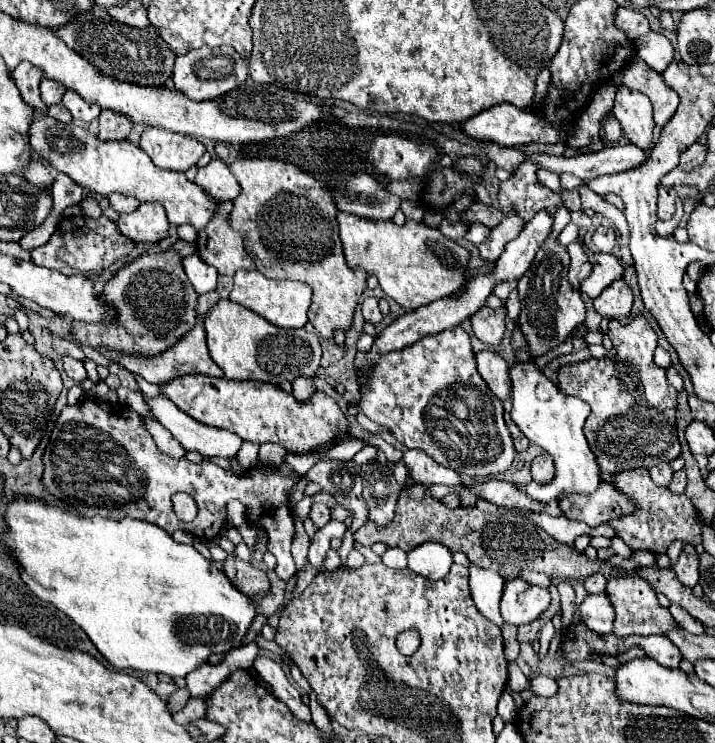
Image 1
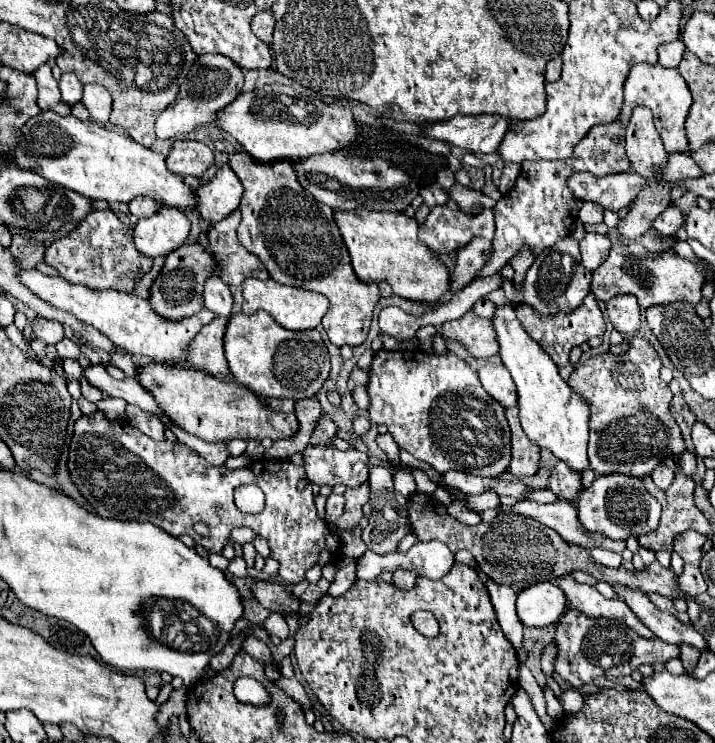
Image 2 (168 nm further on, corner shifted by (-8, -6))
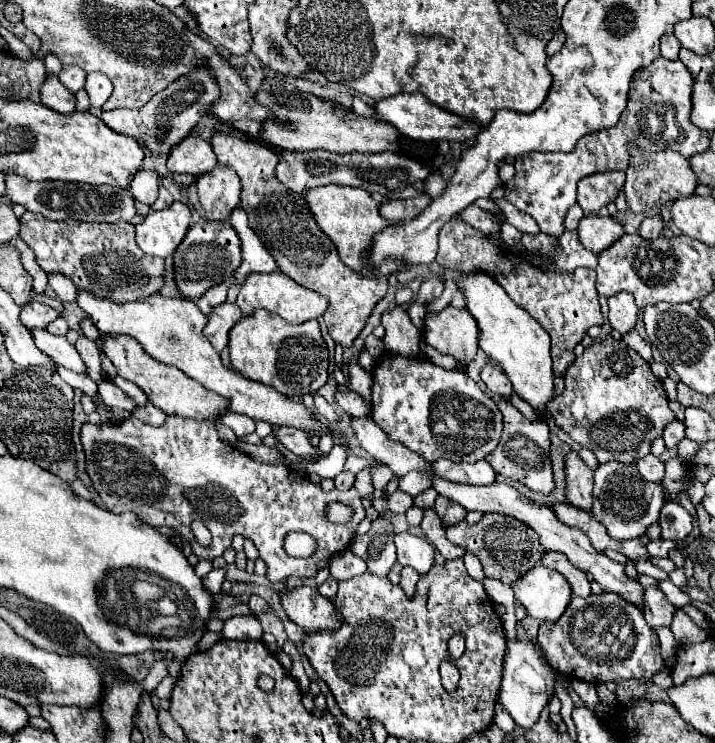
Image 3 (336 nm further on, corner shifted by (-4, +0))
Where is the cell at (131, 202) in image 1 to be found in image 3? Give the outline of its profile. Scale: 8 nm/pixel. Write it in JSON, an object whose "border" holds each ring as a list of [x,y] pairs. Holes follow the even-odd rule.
{"border":[[[139,170],[131,182],[131,194],[139,204],[153,204],[157,200],[159,174],[153,170]]]}

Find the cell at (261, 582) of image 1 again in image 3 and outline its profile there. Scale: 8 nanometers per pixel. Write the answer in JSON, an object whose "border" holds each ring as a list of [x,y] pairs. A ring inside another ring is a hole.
{"border":[[[309,586],[285,590],[279,594],[279,598],[285,614],[307,632],[337,630],[341,624],[341,616],[337,614],[335,606],[331,606],[333,602]]]}

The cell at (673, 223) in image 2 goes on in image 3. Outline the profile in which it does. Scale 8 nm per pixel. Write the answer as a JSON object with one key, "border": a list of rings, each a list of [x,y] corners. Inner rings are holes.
{"border":[[[657,214],[657,216],[649,216],[643,220],[641,228],[639,228],[639,236],[647,238],[647,240],[655,240],[659,238],[663,232],[663,218]]]}

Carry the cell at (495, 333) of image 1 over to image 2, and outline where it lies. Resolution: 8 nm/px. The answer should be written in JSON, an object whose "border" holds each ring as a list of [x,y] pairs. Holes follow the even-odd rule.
{"border":[[[467,312],[457,320],[449,320],[439,328],[445,340],[461,342],[473,358],[489,358],[499,352],[495,344],[495,330],[489,318],[479,318],[475,312]]]}

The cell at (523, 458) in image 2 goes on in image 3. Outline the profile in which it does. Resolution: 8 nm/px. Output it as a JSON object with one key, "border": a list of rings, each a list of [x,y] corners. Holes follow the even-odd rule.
{"border":[[[509,402],[497,404],[503,414],[503,436],[499,446],[487,456],[487,462],[495,468],[497,474],[503,474],[511,480],[519,480],[531,490],[539,494],[547,494],[553,490],[553,472],[549,460],[549,426],[545,422],[535,422],[525,418],[517,408]]]}

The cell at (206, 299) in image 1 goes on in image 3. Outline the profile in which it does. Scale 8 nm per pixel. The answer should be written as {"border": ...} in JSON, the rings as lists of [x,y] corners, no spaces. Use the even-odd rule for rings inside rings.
{"border":[[[85,290],[77,292],[75,302],[93,320],[93,324],[99,328],[99,332],[111,334],[111,336],[127,334],[127,336],[135,338],[153,360],[179,368],[189,378],[201,382],[207,390],[227,398],[231,402],[233,412],[247,414],[255,420],[265,420],[265,422],[277,424],[277,426],[293,426],[293,428],[311,432],[313,436],[315,434],[321,434],[321,436],[333,434],[335,444],[345,444],[341,434],[335,434],[327,426],[323,426],[301,402],[293,402],[293,400],[285,398],[283,394],[279,394],[275,388],[265,386],[261,382],[247,380],[241,374],[225,368],[221,364],[219,352],[215,352],[215,348],[203,336],[203,326],[207,324],[207,316],[199,310],[199,306],[195,302],[189,302],[185,298],[163,298],[159,294],[153,294],[151,298],[117,304],[109,298],[97,298],[95,294],[85,292]]]}

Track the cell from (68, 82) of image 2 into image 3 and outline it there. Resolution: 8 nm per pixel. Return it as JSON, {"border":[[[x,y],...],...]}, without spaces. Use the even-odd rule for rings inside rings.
{"border":[[[63,66],[63,70],[59,72],[59,80],[69,92],[75,94],[85,86],[85,72],[79,66]]]}

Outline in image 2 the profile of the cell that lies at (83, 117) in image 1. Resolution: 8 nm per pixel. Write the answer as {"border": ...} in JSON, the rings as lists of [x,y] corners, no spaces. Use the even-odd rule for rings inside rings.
{"border":[[[87,84],[81,102],[89,110],[91,120],[99,124],[107,124],[111,114],[111,94],[107,92],[107,88],[103,88],[101,84]]]}

